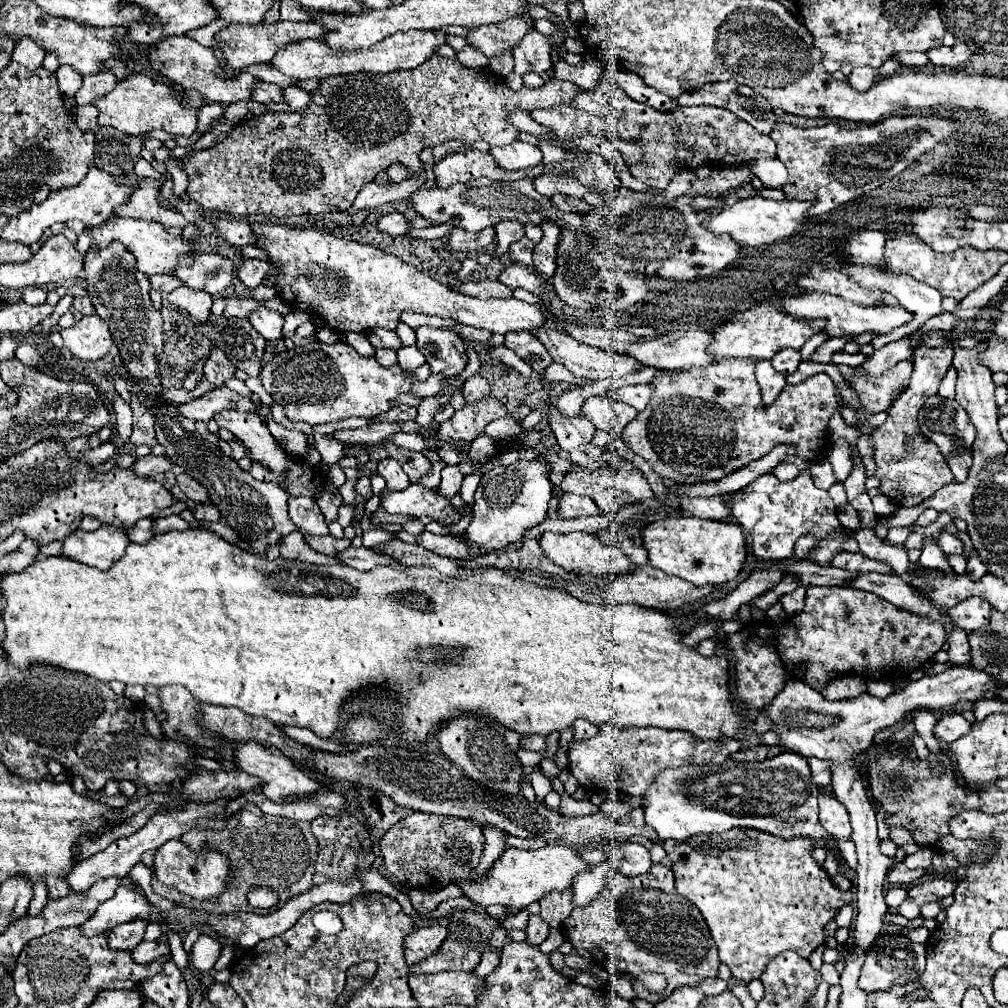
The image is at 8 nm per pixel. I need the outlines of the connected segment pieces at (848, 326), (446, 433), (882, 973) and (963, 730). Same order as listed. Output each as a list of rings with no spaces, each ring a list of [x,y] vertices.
[[[784,293],[784,311],[792,313],[798,319],[826,319],[824,331],[832,337],[852,337],[852,335],[862,335],[862,333],[876,333],[876,335],[886,335],[892,329],[908,323],[912,315],[902,309],[900,305],[856,305],[852,301],[844,301],[836,295],[824,295],[824,293],[804,293],[804,295],[794,295],[790,297]]]
[[[484,397],[476,403],[466,403],[462,409],[458,409],[452,419],[440,423],[440,439],[450,443],[452,439],[464,439],[464,441],[472,441],[474,437],[478,437],[484,427],[494,421],[504,417],[508,411],[506,407],[494,399],[494,397]]]
[[[882,933],[882,937],[876,937],[876,941],[868,947],[866,961],[862,965],[862,973],[858,979],[858,987],[864,991],[880,991],[880,989],[890,989],[894,985],[918,981],[924,971],[924,961],[926,961],[926,947],[924,945],[912,943],[904,935]]]
[[[950,713],[940,719],[940,723],[934,727],[934,737],[942,745],[950,745],[952,741],[964,737],[970,731],[970,723],[960,713]]]

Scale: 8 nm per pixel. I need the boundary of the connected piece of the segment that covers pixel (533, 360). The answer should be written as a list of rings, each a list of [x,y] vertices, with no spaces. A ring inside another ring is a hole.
[[[508,333],[504,339],[506,339],[504,345],[508,349],[512,349],[520,359],[528,361],[534,371],[540,373],[552,363],[550,353],[544,349],[544,345],[538,341],[536,335],[532,335],[532,333]]]

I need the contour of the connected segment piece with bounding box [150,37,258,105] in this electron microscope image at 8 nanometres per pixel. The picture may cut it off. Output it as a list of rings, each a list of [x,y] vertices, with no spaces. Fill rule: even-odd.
[[[170,37],[170,39],[158,41],[154,49],[150,51],[150,59],[152,59],[154,71],[160,71],[170,81],[182,85],[184,89],[196,89],[204,99],[214,103],[230,105],[238,101],[250,101],[254,95],[254,87],[258,83],[258,79],[246,71],[242,71],[238,77],[222,77],[222,67],[214,51],[188,37]]]

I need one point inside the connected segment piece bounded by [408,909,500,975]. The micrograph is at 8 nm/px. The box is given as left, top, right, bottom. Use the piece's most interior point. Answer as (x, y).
(469, 931)

